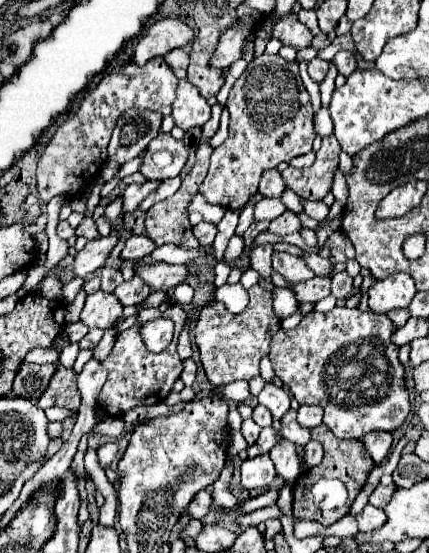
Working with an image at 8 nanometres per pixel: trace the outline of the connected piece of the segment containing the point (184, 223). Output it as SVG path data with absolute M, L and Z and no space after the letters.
M208 143L200 145L200 147L196 149L196 165L194 165L192 171L182 179L180 189L178 189L172 197L168 197L168 199L164 199L164 201L160 201L160 203L156 203L156 205L152 205L152 209L146 211L146 233L148 233L148 237L150 237L156 245L164 245L164 243L176 243L176 245L186 245L186 247L198 247L198 245L200 245L198 239L192 235L192 225L190 225L190 221L188 221L188 205L190 205L190 201L194 199L194 195L198 193L198 187L202 185L202 179L206 177L210 153L212 153L212 147L210 147Z

